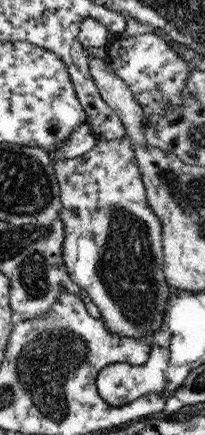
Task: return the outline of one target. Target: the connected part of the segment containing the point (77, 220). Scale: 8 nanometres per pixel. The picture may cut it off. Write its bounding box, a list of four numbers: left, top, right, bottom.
[52,136,172,339]

